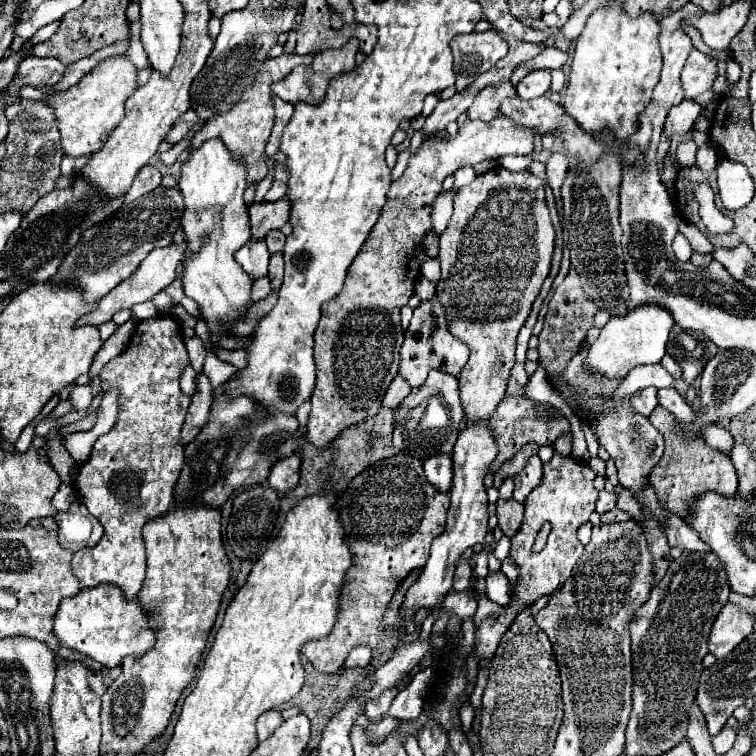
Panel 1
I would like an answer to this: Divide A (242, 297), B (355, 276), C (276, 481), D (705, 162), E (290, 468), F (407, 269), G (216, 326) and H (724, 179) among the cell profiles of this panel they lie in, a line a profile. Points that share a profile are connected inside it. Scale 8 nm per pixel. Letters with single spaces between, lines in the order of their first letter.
A G
B F
C E
D
H

